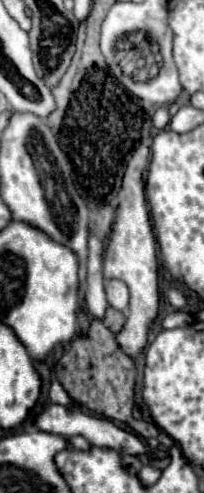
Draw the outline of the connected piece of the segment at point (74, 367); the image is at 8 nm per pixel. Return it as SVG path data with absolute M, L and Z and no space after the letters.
M107 311L103 323L95 319L89 327L87 337L75 337L69 347L65 347L65 353L57 365L57 379L67 391L67 395L81 407L89 409L95 415L115 419L125 423L129 429L133 429L139 437L151 439L159 435L159 429L153 423L145 423L139 419L133 419L133 395L135 395L135 363L131 357L127 357L121 347L115 341L113 333L119 333L125 315L121 311Z

